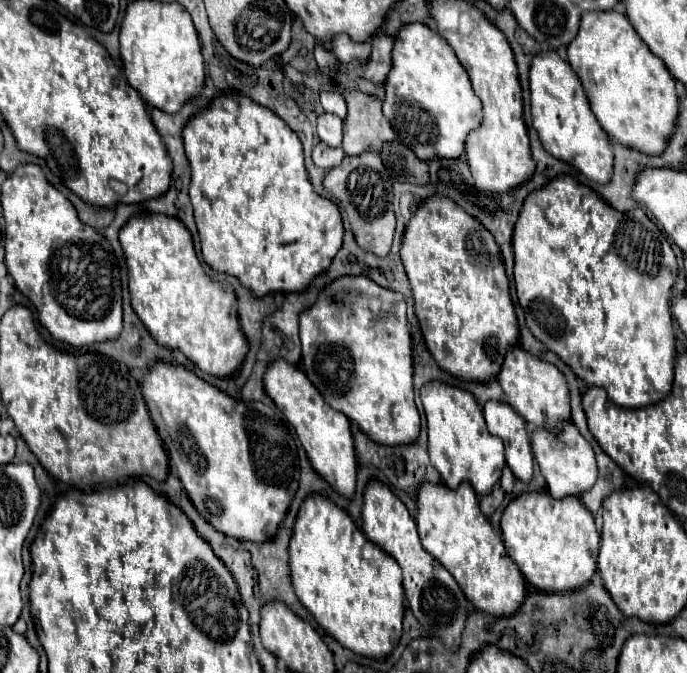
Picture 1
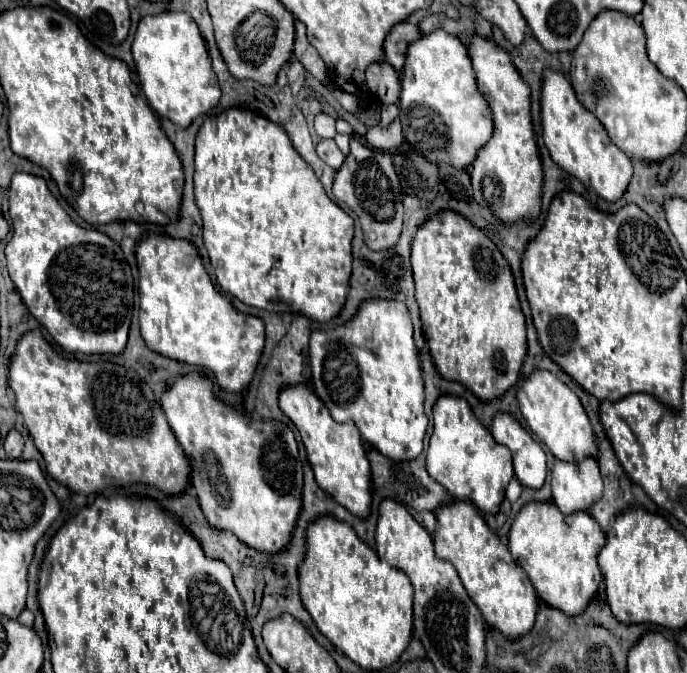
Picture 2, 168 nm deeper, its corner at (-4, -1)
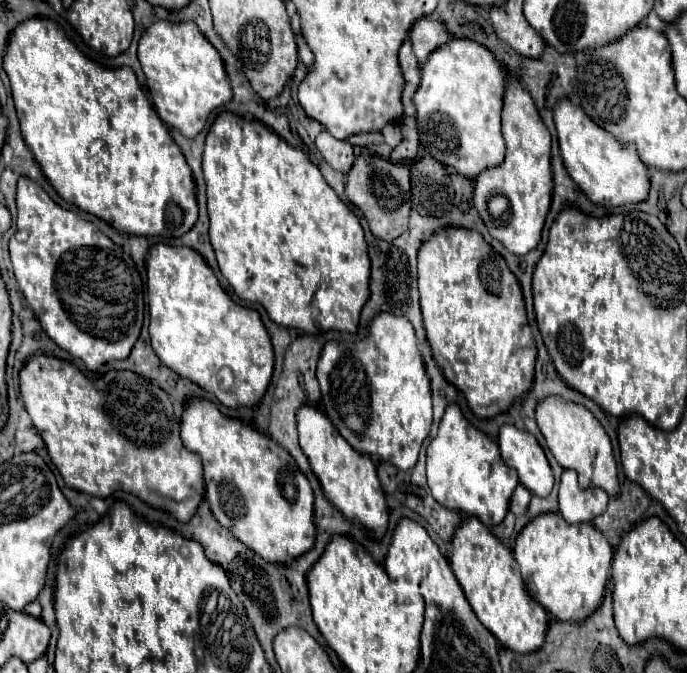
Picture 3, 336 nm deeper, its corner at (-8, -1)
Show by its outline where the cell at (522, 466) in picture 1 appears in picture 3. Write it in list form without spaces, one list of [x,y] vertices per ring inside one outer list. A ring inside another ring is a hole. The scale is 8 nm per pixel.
[[[512,424],[500,428],[498,446],[502,460],[516,468],[520,484],[536,496],[548,496],[554,486],[554,474],[538,440],[530,432],[516,430]]]

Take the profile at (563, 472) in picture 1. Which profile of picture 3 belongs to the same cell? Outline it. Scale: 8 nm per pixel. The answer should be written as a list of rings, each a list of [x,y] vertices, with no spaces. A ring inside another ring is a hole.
[[[564,470],[560,480],[560,516],[570,522],[592,522],[596,516],[606,512],[608,494],[602,488],[582,490],[578,486],[578,474],[572,470]]]

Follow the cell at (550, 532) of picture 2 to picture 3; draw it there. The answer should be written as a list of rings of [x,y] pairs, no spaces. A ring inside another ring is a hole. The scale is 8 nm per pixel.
[[[560,514],[536,516],[516,538],[514,558],[528,592],[562,622],[582,622],[602,604],[614,550],[592,524],[568,524]]]

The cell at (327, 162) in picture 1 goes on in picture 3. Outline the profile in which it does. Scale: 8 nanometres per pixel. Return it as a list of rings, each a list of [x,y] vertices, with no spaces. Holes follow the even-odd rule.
[[[320,132],[316,136],[316,148],[322,152],[324,160],[338,172],[346,174],[354,164],[354,152],[352,144],[348,140],[336,140],[328,132]]]

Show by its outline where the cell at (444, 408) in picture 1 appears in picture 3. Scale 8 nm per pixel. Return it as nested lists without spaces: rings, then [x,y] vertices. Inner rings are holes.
[[[456,404],[446,408],[438,434],[426,448],[426,480],[438,504],[476,516],[488,528],[504,520],[514,488],[518,486],[518,474],[514,468],[502,464],[498,444],[468,424]]]

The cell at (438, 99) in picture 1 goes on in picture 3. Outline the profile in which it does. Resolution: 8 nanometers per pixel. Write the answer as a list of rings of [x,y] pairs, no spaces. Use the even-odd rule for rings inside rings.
[[[452,38],[448,44],[434,50],[422,66],[422,84],[414,94],[420,144],[430,152],[430,156],[446,166],[452,166],[466,178],[476,178],[482,170],[502,164],[504,138],[500,136],[500,114],[506,86],[506,68],[482,44],[468,38]]]

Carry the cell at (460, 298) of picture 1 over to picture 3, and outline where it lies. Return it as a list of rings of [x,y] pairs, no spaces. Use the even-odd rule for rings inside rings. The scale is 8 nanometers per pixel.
[[[442,228],[420,246],[418,288],[426,336],[432,346],[434,360],[446,380],[466,396],[474,416],[494,418],[496,414],[508,412],[514,400],[522,398],[530,390],[534,378],[536,342],[526,318],[522,288],[504,258],[498,256],[476,230]]]

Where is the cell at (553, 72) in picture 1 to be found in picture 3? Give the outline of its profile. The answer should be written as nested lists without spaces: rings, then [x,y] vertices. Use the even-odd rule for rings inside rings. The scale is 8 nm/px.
[[[562,100],[554,110],[554,122],[558,130],[560,156],[572,180],[586,192],[588,200],[600,206],[624,206],[642,202],[650,192],[648,168],[638,156],[634,144],[622,144],[614,140],[604,128],[598,128],[582,108],[570,100]]]

